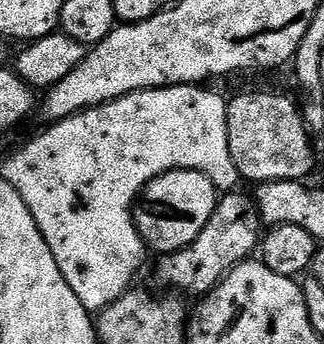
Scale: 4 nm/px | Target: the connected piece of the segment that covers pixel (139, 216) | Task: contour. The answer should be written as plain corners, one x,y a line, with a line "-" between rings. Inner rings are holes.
171,170
146,184
136,201
133,222
141,233
141,241
150,251
158,250
158,255
174,254
176,250
187,248
203,232
207,220
211,220
211,212
215,212
219,191
203,172
195,170

